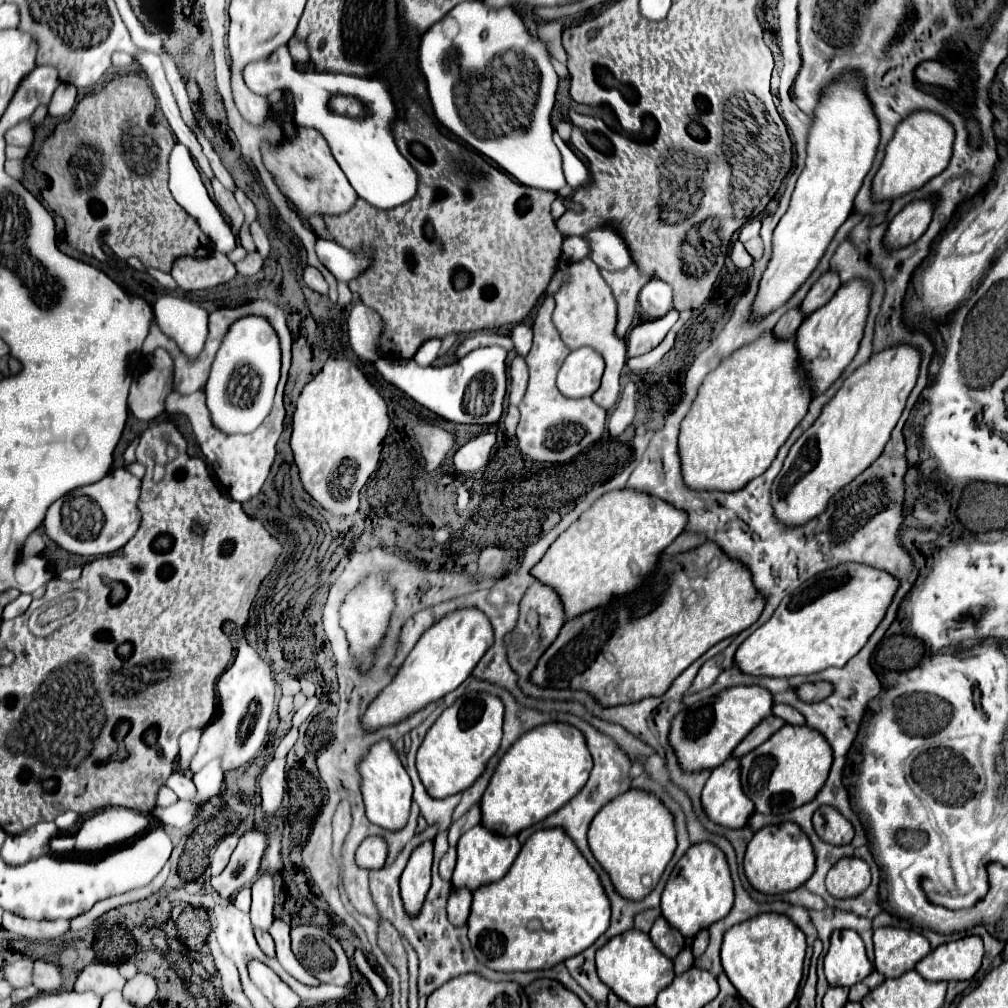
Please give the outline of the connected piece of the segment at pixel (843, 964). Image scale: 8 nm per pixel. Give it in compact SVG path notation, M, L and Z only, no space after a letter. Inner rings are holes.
M836 931L830 937L830 949L824 957L826 979L832 987L852 987L870 975L872 965L866 957L866 947L856 931Z

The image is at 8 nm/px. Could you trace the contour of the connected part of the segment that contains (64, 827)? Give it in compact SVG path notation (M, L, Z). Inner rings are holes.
M66 811L66 813L60 813L56 817L56 825L60 831L68 831L76 821L78 821L78 815L74 811Z

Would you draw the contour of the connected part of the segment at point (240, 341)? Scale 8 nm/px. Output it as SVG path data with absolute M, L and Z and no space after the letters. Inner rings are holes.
M248 315L230 325L204 387L206 405L220 431L228 435L251 433L262 425L272 409L276 385L280 381L280 357L280 339L266 317ZM246 373L250 375L246 377Z

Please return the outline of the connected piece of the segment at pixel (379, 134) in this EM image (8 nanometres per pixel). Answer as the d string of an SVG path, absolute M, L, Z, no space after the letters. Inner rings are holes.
M288 45L276 49L270 57L248 63L242 69L244 83L250 91L258 95L270 95L273 91L292 91L294 95L294 121L300 127L312 127L324 135L330 145L334 159L340 169L348 177L354 191L366 199L370 205L380 209L392 209L406 201L410 201L416 193L416 171L412 165L400 155L392 133L390 123L396 119L396 107L388 93L386 81L382 77L362 79L354 75L336 75L336 73L318 73L318 71L298 71L290 57ZM334 93L346 93L358 97L368 109L370 117L366 119L350 119L336 115L328 109L328 99Z

